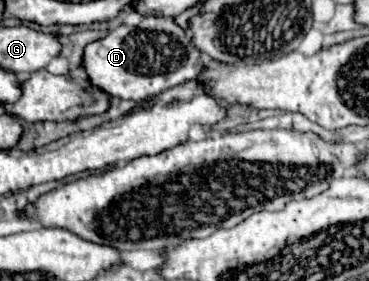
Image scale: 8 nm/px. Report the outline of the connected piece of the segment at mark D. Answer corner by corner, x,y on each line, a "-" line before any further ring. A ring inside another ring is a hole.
146,16
138,26
118,26
100,42
88,44
82,66
90,82
100,90
116,98
142,102
198,78
204,64
200,50
172,18

